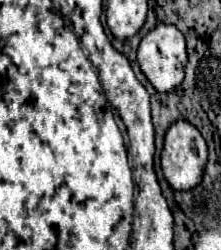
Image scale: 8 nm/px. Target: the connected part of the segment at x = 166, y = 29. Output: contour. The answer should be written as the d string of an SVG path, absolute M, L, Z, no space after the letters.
M157 24L139 44L137 60L157 92L181 86L187 64L183 34L171 24Z

